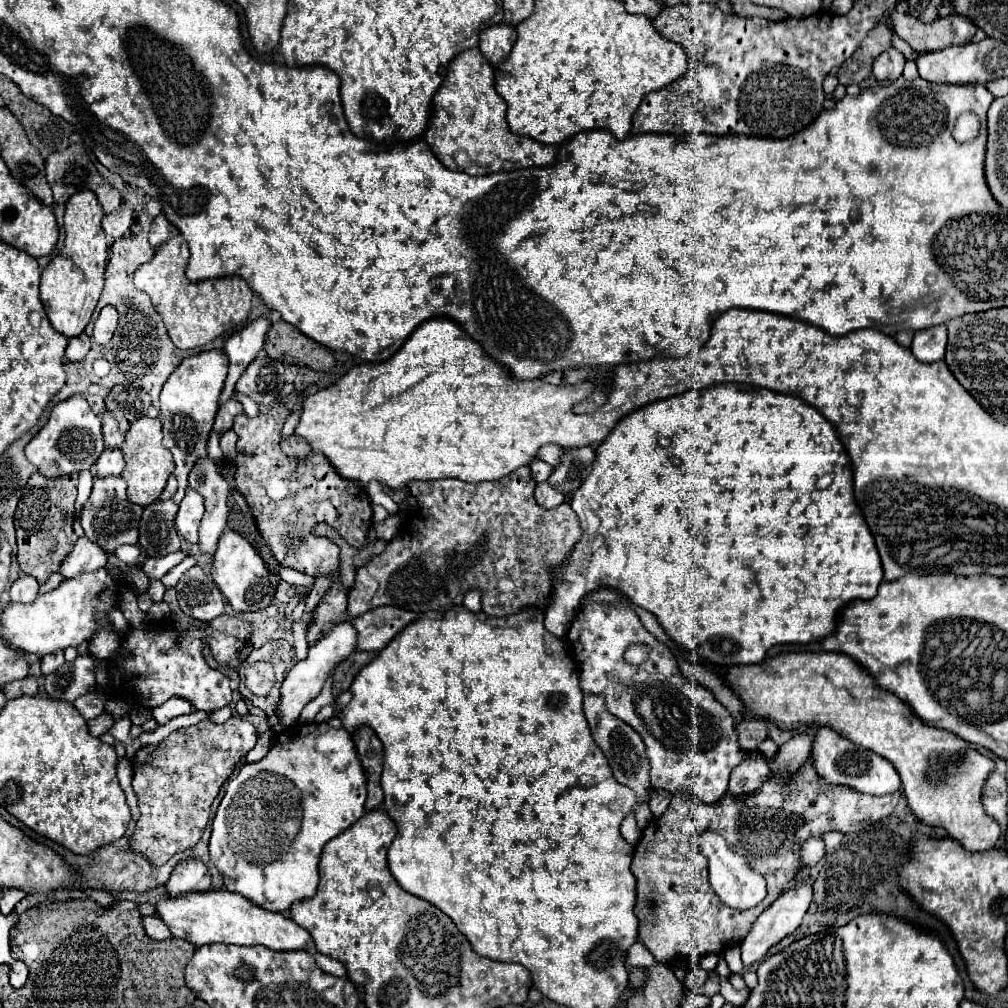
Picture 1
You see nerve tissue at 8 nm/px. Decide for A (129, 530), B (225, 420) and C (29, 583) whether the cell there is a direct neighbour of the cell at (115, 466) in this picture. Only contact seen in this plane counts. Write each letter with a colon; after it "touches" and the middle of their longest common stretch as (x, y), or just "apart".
A: touches (107, 474)
B: apart
C: apart

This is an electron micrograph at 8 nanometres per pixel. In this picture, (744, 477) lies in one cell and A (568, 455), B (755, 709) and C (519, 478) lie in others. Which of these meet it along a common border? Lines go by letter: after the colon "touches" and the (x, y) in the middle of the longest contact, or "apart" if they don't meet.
A: touches (589, 473)
B: touches (743, 663)
C: touches (568, 558)

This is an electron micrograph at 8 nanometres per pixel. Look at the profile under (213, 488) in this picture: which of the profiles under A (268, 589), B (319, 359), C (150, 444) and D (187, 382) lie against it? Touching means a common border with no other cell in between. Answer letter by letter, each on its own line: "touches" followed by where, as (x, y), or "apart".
A: touches (217, 542)
B: apart
C: apart
D: touches (192, 466)

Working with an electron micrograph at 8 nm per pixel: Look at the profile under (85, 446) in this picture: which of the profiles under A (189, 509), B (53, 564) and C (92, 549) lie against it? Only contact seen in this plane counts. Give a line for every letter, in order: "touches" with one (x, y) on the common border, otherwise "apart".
A: apart
B: touches (54, 477)
C: apart

